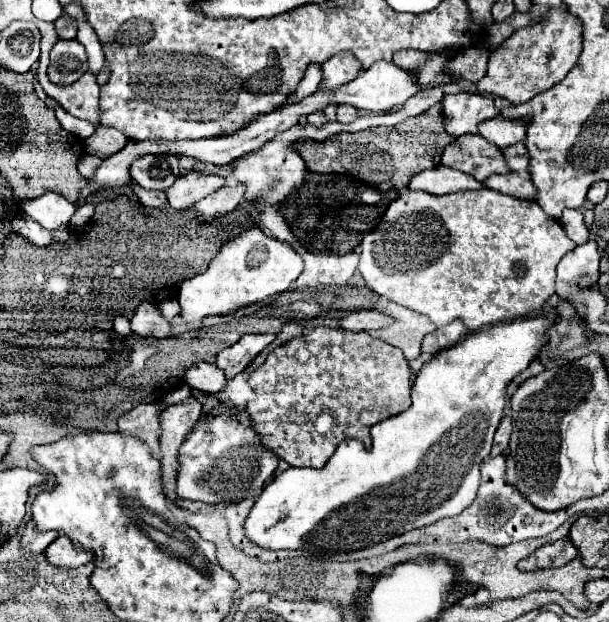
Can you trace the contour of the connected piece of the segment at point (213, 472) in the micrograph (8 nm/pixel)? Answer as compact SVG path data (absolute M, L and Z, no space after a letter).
M225 409L209 421L201 421L187 433L177 457L177 497L203 501L207 505L243 501L253 487L263 487L277 469L279 457L263 449L261 437L253 427L235 421L237 409Z

